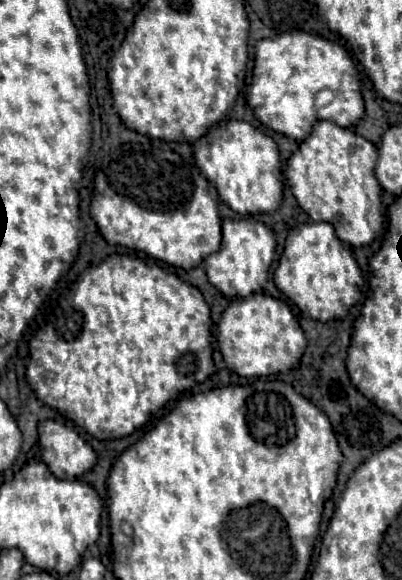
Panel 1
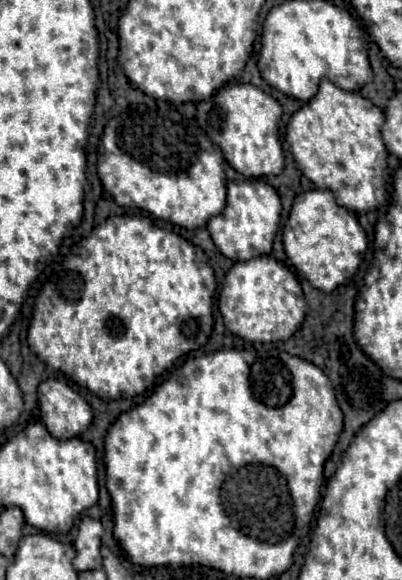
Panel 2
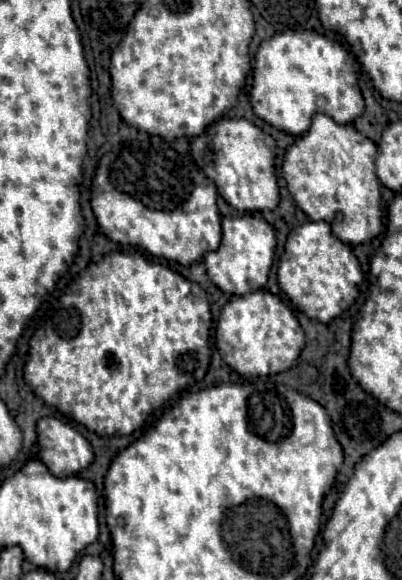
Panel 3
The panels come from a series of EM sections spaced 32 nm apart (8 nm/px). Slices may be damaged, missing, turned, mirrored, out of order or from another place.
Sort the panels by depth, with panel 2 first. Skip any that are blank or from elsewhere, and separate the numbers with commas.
2, 3, 1

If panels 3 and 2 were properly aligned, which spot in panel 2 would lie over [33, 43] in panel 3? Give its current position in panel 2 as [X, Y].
[42, 6]

